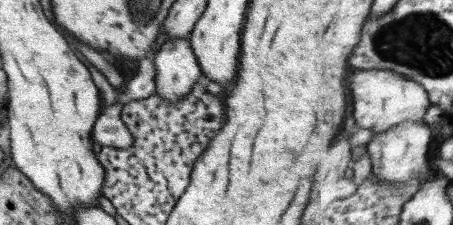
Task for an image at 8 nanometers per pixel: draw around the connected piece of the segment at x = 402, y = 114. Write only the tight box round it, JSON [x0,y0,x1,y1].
[352,69,432,135]

